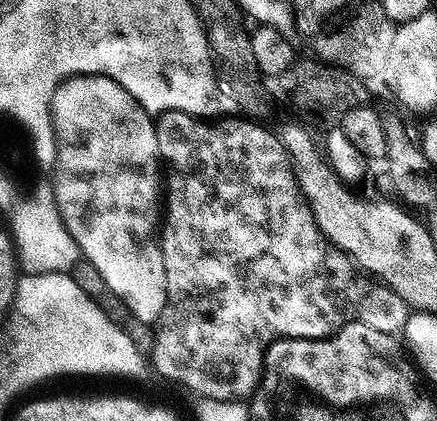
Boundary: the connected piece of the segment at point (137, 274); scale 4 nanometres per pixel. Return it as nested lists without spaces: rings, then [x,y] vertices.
[[[81,76],[65,79],[54,92],[52,105],[52,133],[56,144],[56,182],[51,183],[52,193],[56,195],[56,207],[62,216],[64,226],[74,236],[74,240],[80,246],[80,253],[98,272],[102,272],[102,280],[110,284],[110,292],[114,292],[126,304],[130,315],[131,325],[155,327],[156,318],[162,312],[166,302],[166,290],[164,288],[164,261],[158,241],[158,219],[162,214],[162,163],[158,152],[158,136],[153,117],[142,109],[130,96],[122,84],[118,84],[109,78],[99,76]]]

